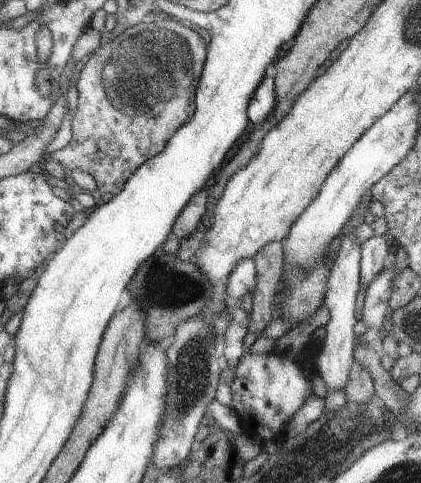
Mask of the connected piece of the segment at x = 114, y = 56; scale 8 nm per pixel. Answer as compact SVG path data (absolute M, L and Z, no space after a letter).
M161 17L154 22L140 22L116 38L98 47L86 59L76 89L78 106L71 119L72 137L64 148L51 153L51 159L68 169L82 169L97 183L97 194L120 193L134 171L147 159L164 151L176 130L190 121L194 113L194 91L197 90L208 46L198 32L184 27L179 20Z

